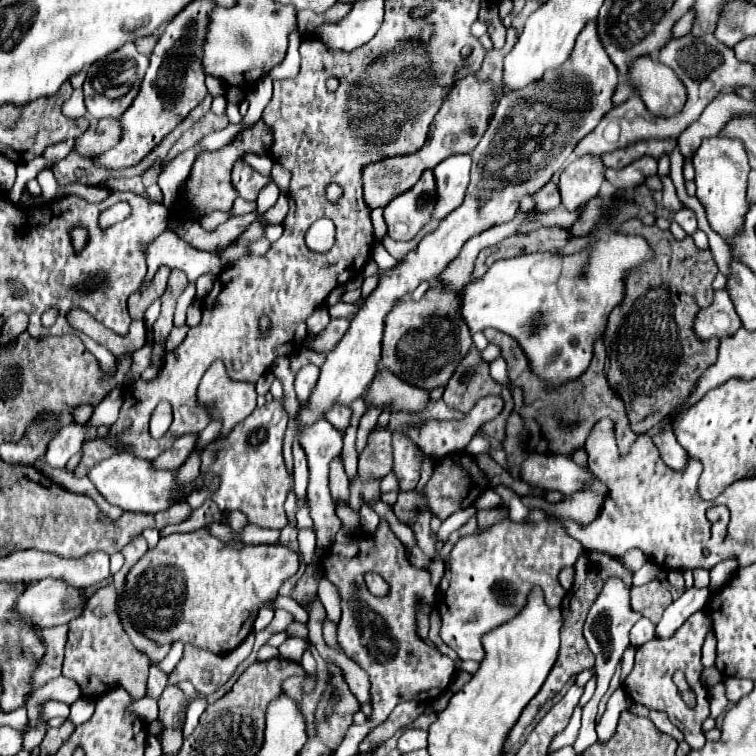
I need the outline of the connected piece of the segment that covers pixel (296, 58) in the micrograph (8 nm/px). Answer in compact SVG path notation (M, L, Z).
M298 30L289 35L288 48L284 60L276 65L270 72L272 80L294 78L299 73L301 57L299 46L301 37Z

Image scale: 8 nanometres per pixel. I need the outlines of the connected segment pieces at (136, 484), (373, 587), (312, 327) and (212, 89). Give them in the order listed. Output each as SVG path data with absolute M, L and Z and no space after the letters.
M116 453L88 471L88 477L108 503L118 505L124 511L146 513L158 513L162 509L170 509L170 505L180 503L188 497L182 491L178 491L176 475L178 475L176 471L156 471L150 465L150 461L138 459L130 453Z
M366 573L366 585L374 595L386 595L388 593L388 583L378 575L378 573Z
M320 305L310 317L308 317L308 333L320 333L330 321L328 309L324 305Z
M208 75L208 77L206 77L206 85L208 85L208 93L210 93L212 97L226 93L226 85L224 85L224 81L222 81L220 77Z

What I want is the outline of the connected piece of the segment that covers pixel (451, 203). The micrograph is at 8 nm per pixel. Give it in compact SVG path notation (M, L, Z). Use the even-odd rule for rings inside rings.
M460 153L448 157L446 161L438 163L438 167L434 167L434 177L438 185L438 205L432 213L432 219L444 219L462 203L470 181L470 163L470 155Z

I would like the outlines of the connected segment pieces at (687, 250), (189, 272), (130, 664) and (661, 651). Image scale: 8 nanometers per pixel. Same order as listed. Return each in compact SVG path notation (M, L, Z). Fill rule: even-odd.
M640 219L624 221L618 231L644 237L654 253L644 265L630 269L624 301L612 309L604 331L608 383L626 405L630 429L646 433L690 397L698 379L716 361L718 339L698 341L692 321L698 307L712 303L712 281L718 275L718 265L710 249L698 249L690 235L678 241L670 231L642 225Z
M166 229L144 251L146 251L148 267L144 284L152 281L158 268L165 262L172 264L172 269L184 271L190 281L196 281L198 277L208 271L212 271L212 273L218 271L216 253L193 248L169 229Z
M114 585L94 591L94 595L86 599L82 613L68 625L70 631L62 675L74 679L82 687L86 699L98 699L114 687L124 687L132 699L142 699L146 695L146 677L150 661L130 643L128 635L120 625Z
M704 611L694 613L692 617L686 619L686 623L668 639L660 639L654 637L652 641L644 643L642 647L636 649L636 663L632 673L626 677L626 685L624 691L636 701L636 703L644 703L648 709L656 709L656 711L664 711L668 713L670 721L684 733L684 739L688 741L688 745L692 749L700 749L706 739L704 739L704 731L702 731L702 723L704 719L710 715L710 703L708 703L708 691L706 687L700 683L700 671L702 671L702 663L700 663L700 649L702 643L710 631L710 619L706 617ZM676 669L682 669L686 673L686 681L692 687L692 691L696 693L696 707L686 707L686 703L682 701L674 681L672 681L672 673Z

